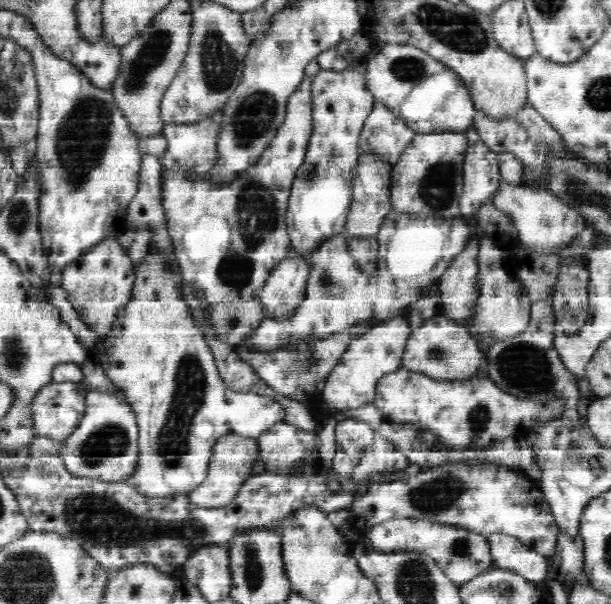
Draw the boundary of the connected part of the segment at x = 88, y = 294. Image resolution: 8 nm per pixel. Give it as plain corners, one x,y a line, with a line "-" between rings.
117,237
104,239
61,272
60,286
66,291
78,317
89,330
98,335
100,341
111,333
119,310
131,300
136,278
135,270
131,256
124,252

